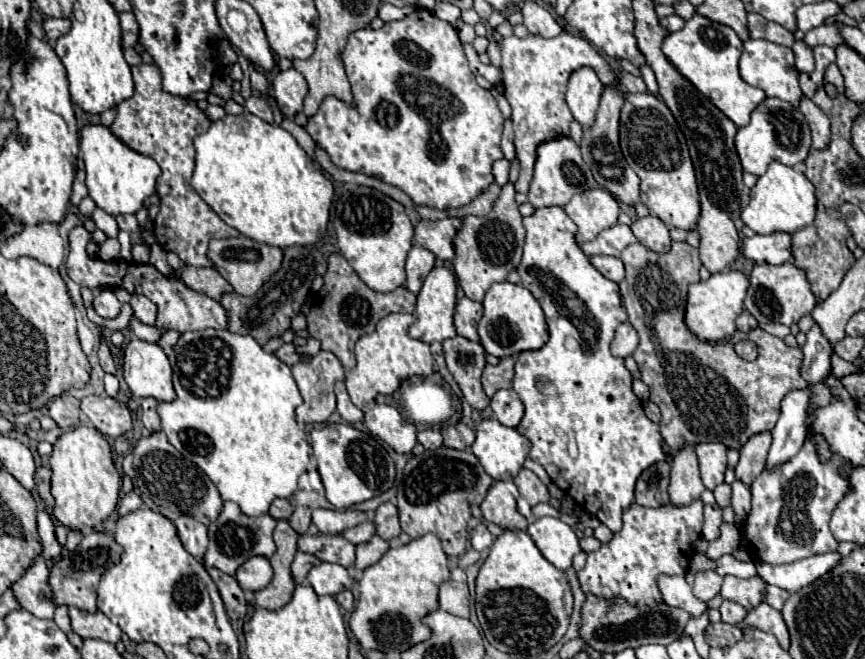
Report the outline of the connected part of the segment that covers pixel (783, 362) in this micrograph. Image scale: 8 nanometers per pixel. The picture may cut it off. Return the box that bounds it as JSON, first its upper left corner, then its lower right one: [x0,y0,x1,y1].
[620,242,832,452]

